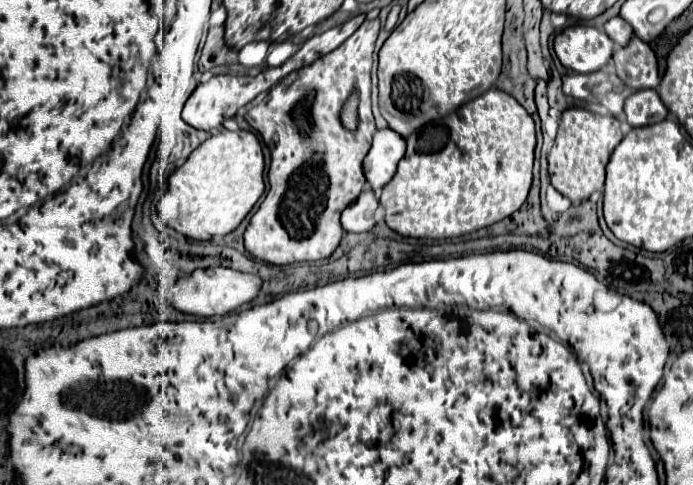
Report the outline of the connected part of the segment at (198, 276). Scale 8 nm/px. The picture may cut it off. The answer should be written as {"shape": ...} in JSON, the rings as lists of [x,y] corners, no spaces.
{"shape":[[[208,267],[208,269],[194,269],[186,277],[178,277],[168,287],[168,303],[182,313],[198,315],[198,317],[218,317],[234,311],[236,307],[250,303],[260,293],[262,279],[256,275],[240,273],[228,267]]]}

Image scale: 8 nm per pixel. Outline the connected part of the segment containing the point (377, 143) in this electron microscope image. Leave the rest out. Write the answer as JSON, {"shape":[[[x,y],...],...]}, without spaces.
{"shape":[[[380,129],[374,135],[372,147],[362,161],[362,171],[370,187],[378,193],[396,171],[398,161],[406,151],[406,141],[392,129]]]}

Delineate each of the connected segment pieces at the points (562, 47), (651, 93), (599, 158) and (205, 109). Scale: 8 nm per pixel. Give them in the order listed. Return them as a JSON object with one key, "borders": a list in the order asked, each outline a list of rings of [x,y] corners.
{"borders":[[[[572,25],[554,39],[554,51],[566,69],[576,73],[600,71],[614,53],[614,41],[596,27]]],[[[642,89],[630,95],[630,99],[626,99],[624,113],[632,127],[642,127],[666,119],[668,109],[664,107],[654,89]]],[[[582,107],[566,109],[558,125],[558,137],[554,141],[554,147],[548,153],[550,183],[556,191],[560,191],[574,205],[578,205],[580,201],[588,199],[594,191],[604,187],[604,167],[620,141],[622,131],[616,117],[592,113]]],[[[288,59],[284,65],[280,67],[266,67],[264,71],[260,71],[258,75],[250,77],[250,75],[216,75],[212,77],[208,83],[200,83],[190,97],[186,99],[184,107],[182,107],[182,119],[194,127],[194,129],[202,129],[202,131],[210,131],[210,129],[218,129],[222,125],[224,119],[230,119],[236,115],[236,111],[244,105],[248,105],[258,93],[270,91],[270,87],[274,87],[276,83],[282,81],[282,77],[286,77],[288,73],[292,73],[294,69],[302,67],[300,63],[302,59]]]]}

